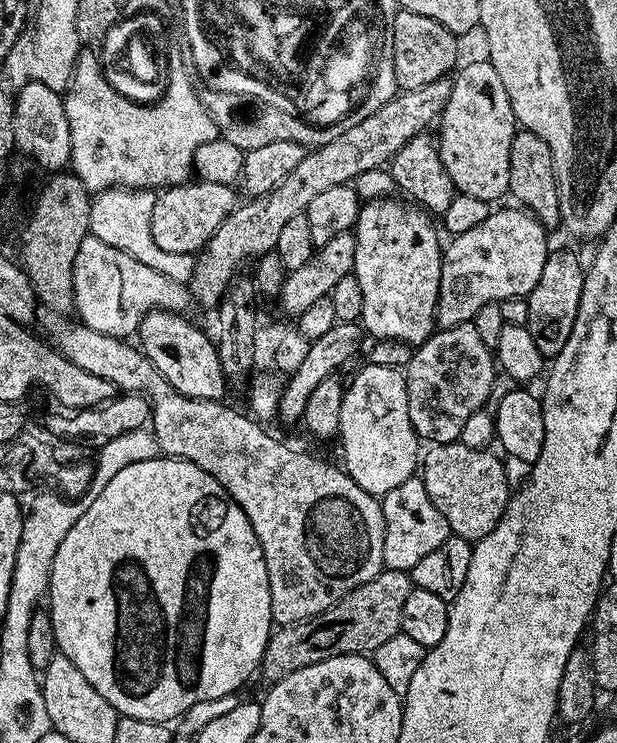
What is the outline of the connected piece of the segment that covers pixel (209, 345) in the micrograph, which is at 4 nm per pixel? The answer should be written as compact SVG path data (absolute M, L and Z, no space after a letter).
M155 308L146 318L142 318L138 329L138 347L140 351L158 366L162 378L188 398L202 398L203 400L224 400L224 384L226 377L222 370L219 347L194 324L190 324L185 315L178 312L167 312Z

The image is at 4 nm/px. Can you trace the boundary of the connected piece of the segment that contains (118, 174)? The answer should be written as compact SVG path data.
M92 50L81 51L63 97L66 122L70 122L70 168L89 193L97 194L111 188L163 190L185 183L193 175L192 159L196 151L203 144L217 139L218 131L206 106L199 101L198 88L192 85L193 77L175 72L167 77L162 95L155 102L132 100L104 77L102 60L97 53L95 56Z

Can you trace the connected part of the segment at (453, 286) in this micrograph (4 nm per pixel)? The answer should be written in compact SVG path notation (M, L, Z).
M515 207L489 211L478 226L447 241L440 262L440 301L436 304L436 323L440 328L469 323L482 306L515 296L528 298L539 289L550 259L549 233L531 212Z

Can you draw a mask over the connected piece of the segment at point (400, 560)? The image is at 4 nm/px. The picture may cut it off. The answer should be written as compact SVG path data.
M411 478L402 482L400 486L394 487L394 490L383 495L382 507L384 509L384 568L411 573L412 568L418 566L418 562L422 562L426 554L438 550L438 546L442 546L442 542L446 542L450 534L446 518L438 514L438 506L434 506L434 502L430 502L430 494L426 494L423 479Z

